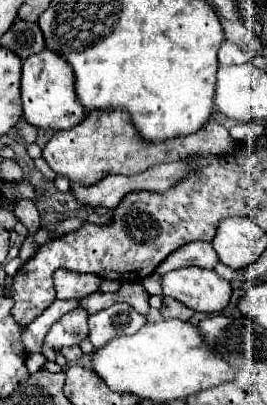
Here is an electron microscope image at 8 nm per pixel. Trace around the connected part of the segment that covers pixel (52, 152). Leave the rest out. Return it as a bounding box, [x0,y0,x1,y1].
[42,108,235,184]

